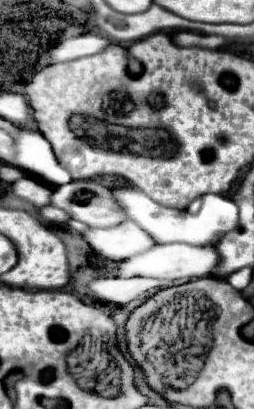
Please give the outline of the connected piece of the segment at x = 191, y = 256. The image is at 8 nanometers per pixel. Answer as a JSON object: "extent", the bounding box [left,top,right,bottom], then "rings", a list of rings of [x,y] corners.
{"extent":[117,243,217,279],"rings":[[[169,243],[157,245],[139,255],[127,257],[117,263],[117,277],[151,277],[151,279],[191,279],[191,277],[207,277],[211,267],[217,263],[215,247],[193,247],[187,243]]]}

